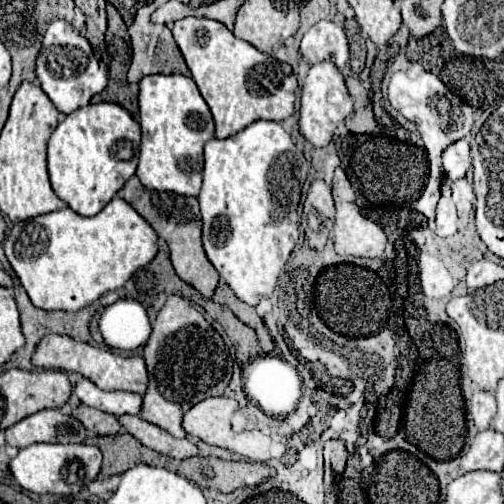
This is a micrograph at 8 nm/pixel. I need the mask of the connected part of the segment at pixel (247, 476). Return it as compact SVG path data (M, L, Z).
M195 456L181 460L179 474L189 478L201 488L215 488L219 492L233 492L243 486L255 486L261 480L275 474L267 464L257 462L229 462L215 456Z

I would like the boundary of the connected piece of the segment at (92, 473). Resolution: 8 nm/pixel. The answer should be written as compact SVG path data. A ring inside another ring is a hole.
M31 444L23 448L9 464L15 482L35 494L79 494L97 478L101 470L101 452L89 444Z

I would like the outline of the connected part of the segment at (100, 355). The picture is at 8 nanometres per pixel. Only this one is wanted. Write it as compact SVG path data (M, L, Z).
M47 334L37 344L37 350L33 354L33 364L45 370L53 368L53 370L65 370L65 372L79 372L81 376L89 378L101 390L127 390L127 392L137 392L137 394L145 394L147 390L147 368L141 356L123 358L109 350L95 348L87 342L73 340L71 336Z

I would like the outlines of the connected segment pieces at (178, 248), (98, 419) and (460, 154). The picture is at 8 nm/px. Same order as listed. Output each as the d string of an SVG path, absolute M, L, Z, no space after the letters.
M131 176L125 182L125 186L117 192L117 196L127 200L131 206L135 206L135 210L139 210L139 214L143 214L143 218L147 218L147 222L153 226L153 230L161 238L165 238L165 242L169 244L169 250L171 250L171 262L173 262L177 276L181 280L185 280L187 284L191 284L195 290L199 290L205 298L211 298L217 284L219 284L219 274L213 268L213 264L207 260L207 256L203 254L201 212L199 212L197 198L181 196L181 194L175 194L175 192L147 190L139 182L137 176Z
M79 404L77 408L73 408L73 416L87 430L91 430L95 434L101 434L101 436L119 434L119 430L121 430L121 424L119 424L117 416L101 412L101 410L95 410L95 408L89 408L89 406L83 406L83 404Z
M457 140L443 152L443 168L449 180L465 178L465 174L471 170L469 144L465 140Z

